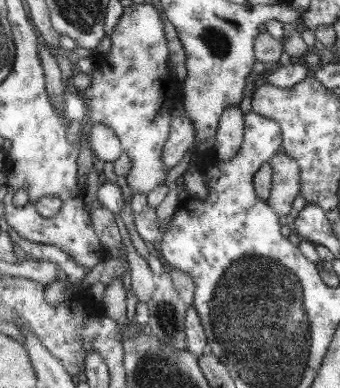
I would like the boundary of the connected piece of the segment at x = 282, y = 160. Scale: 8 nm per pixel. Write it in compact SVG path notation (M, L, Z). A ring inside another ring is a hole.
M282 150L268 159L272 166L272 187L267 204L276 213L288 215L296 197L302 193L302 171L299 163Z

